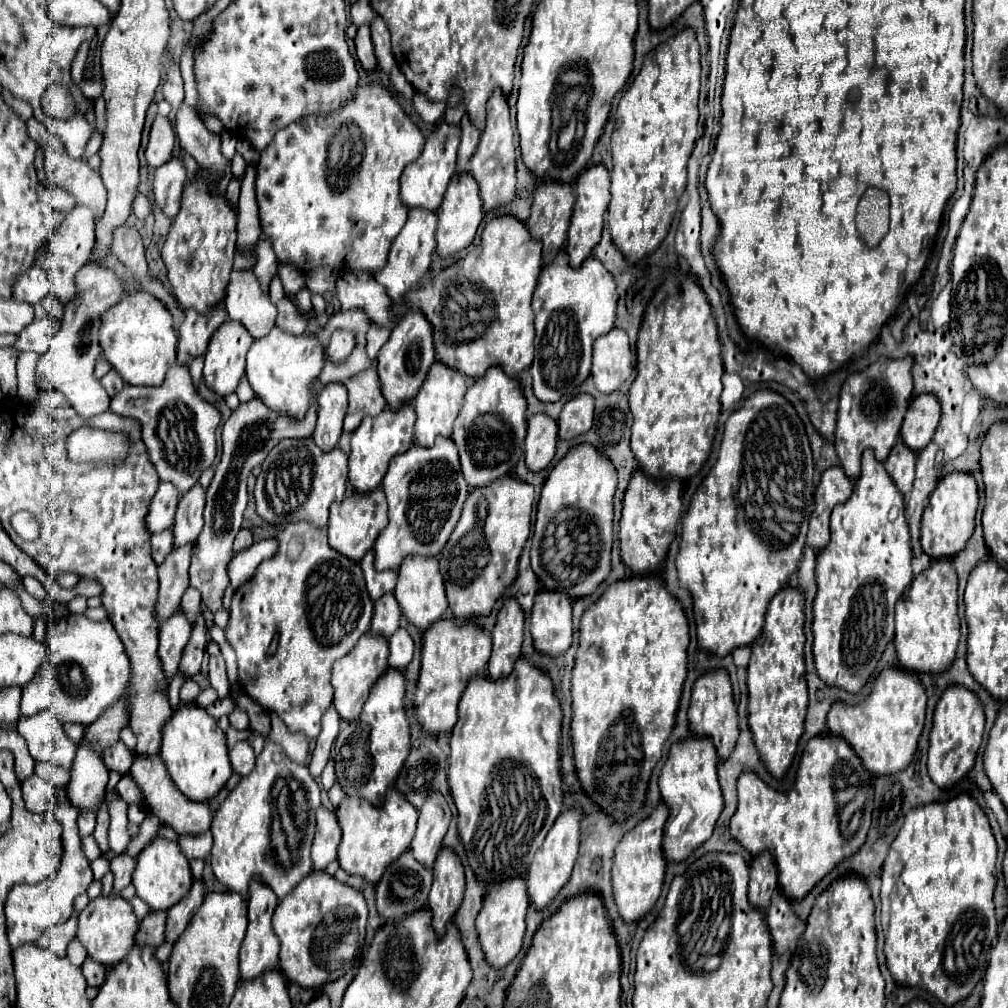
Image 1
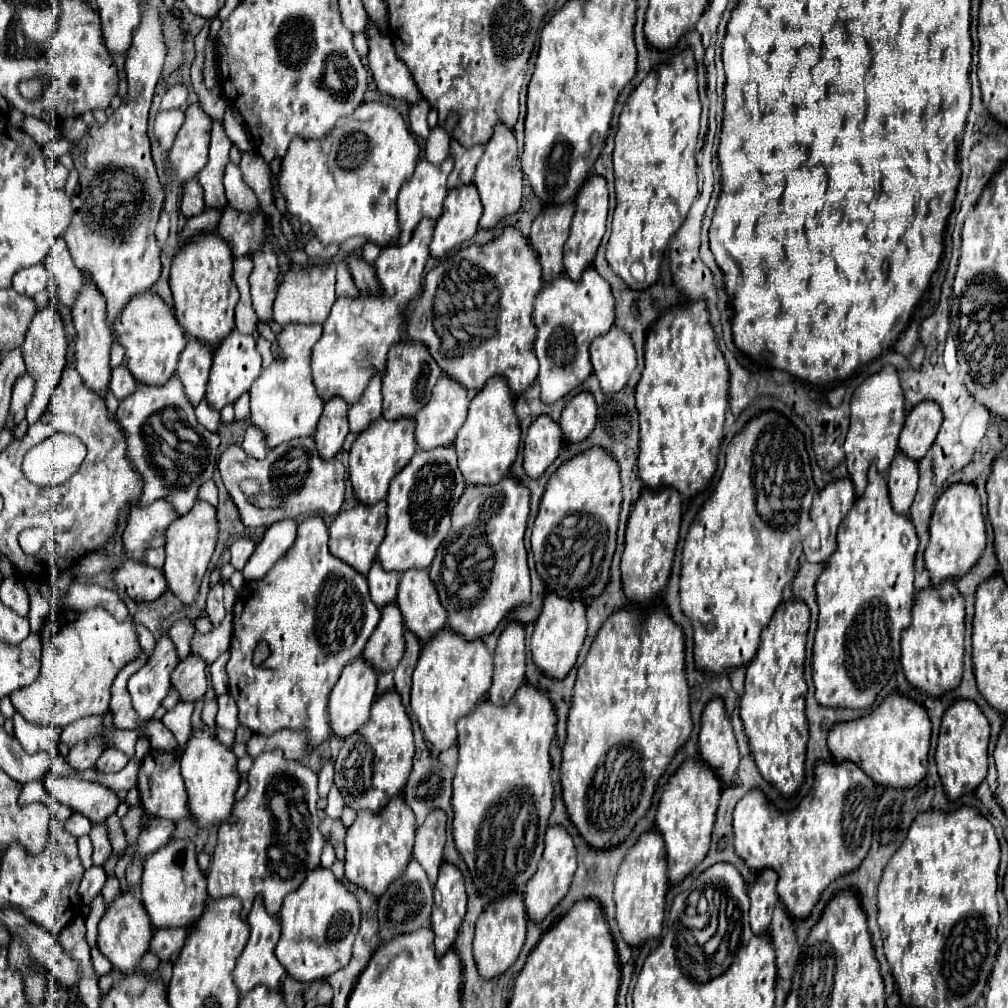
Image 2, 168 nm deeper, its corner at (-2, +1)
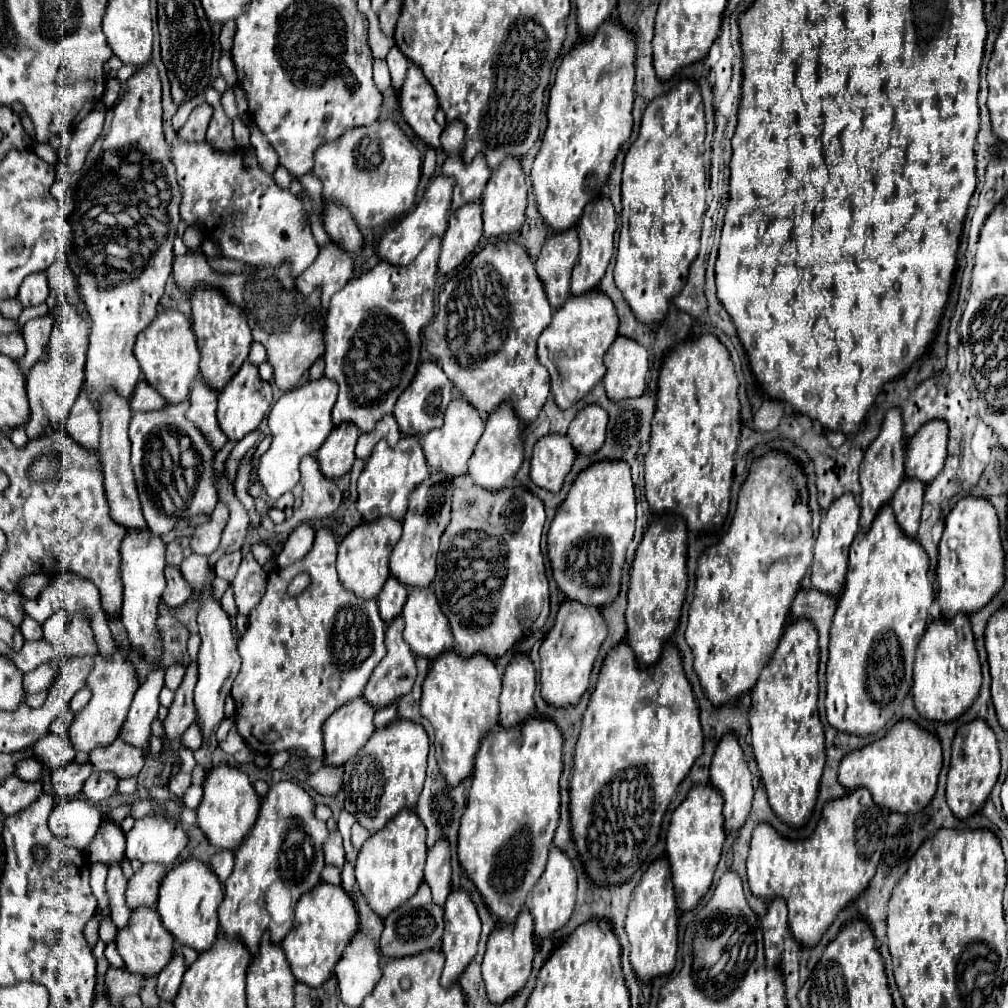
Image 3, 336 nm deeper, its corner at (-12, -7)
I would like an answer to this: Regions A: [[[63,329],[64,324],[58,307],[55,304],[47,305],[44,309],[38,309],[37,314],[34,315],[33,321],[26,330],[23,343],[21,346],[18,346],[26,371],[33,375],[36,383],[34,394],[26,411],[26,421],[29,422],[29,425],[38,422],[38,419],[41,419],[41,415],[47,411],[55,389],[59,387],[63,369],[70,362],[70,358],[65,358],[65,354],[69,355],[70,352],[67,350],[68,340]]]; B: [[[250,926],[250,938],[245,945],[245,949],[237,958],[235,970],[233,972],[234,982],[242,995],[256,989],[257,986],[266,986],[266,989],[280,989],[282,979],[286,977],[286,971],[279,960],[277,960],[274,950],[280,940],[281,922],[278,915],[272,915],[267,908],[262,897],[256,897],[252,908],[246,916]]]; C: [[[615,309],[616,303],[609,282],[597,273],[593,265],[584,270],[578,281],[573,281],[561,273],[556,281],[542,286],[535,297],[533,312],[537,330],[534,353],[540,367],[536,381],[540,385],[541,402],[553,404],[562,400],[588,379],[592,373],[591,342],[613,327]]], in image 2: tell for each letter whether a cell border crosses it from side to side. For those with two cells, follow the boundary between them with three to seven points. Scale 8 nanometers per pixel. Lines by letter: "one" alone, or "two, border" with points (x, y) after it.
A: one
B: one
C: one

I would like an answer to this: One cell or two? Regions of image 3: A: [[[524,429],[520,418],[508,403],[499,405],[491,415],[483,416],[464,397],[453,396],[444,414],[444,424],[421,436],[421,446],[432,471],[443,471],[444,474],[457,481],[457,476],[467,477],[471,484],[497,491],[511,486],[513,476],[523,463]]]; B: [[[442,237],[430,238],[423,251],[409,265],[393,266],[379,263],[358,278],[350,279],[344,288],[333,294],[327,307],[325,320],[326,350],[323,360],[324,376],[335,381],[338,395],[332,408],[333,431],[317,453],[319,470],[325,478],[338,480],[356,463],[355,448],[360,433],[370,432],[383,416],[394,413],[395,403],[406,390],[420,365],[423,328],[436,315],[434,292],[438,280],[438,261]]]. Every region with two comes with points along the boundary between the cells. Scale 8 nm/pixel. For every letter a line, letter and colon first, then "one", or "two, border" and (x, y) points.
A: two, border (485, 416), (482, 434), (467, 461), (467, 476)
B: two, border (334, 427), (341, 423), (352, 423), (360, 432)

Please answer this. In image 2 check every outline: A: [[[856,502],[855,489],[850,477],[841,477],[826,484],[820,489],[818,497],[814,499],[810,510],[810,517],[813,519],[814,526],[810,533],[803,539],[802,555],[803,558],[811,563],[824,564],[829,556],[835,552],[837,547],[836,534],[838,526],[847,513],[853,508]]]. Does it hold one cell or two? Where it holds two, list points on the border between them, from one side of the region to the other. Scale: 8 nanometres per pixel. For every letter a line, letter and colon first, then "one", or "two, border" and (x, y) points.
A: one

